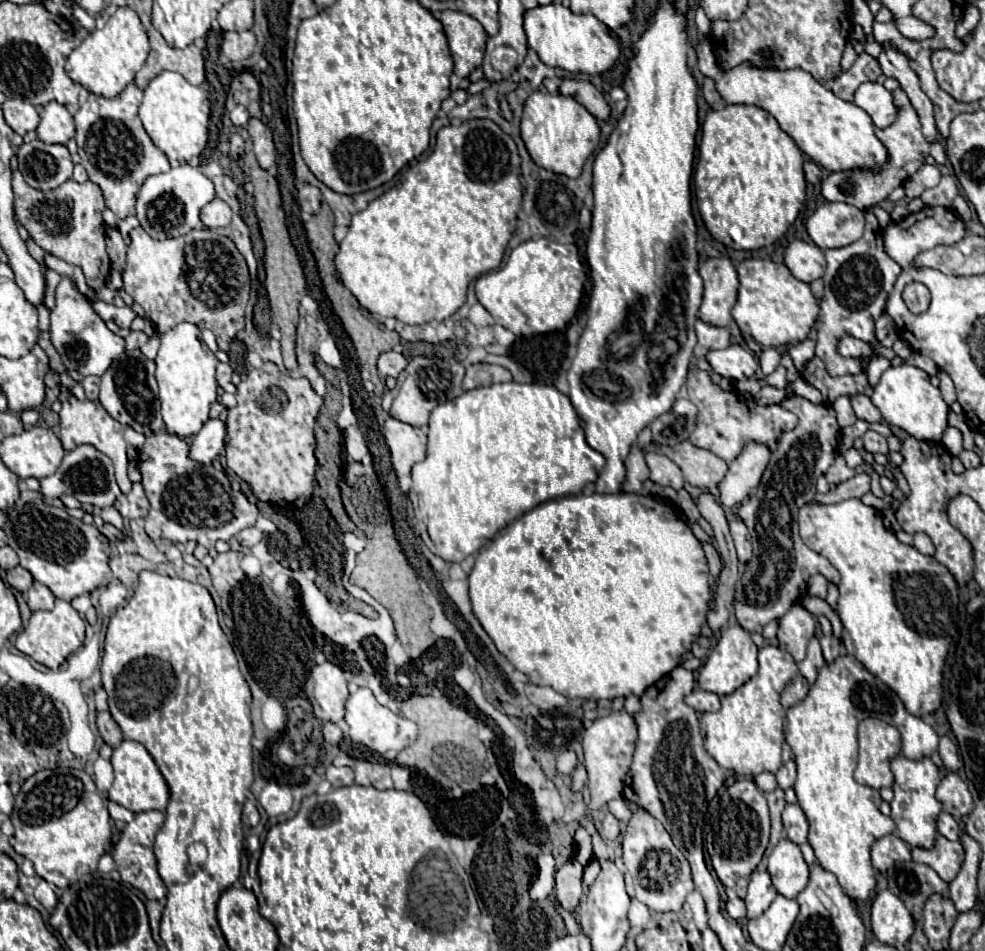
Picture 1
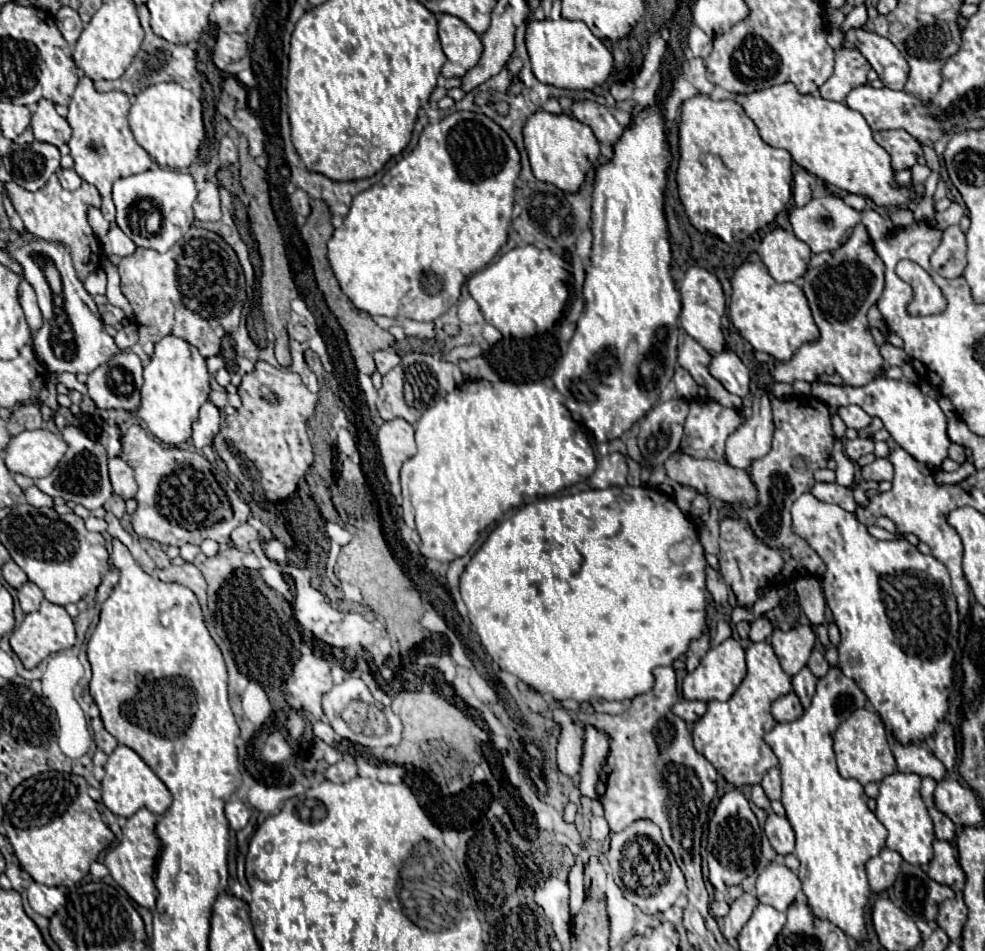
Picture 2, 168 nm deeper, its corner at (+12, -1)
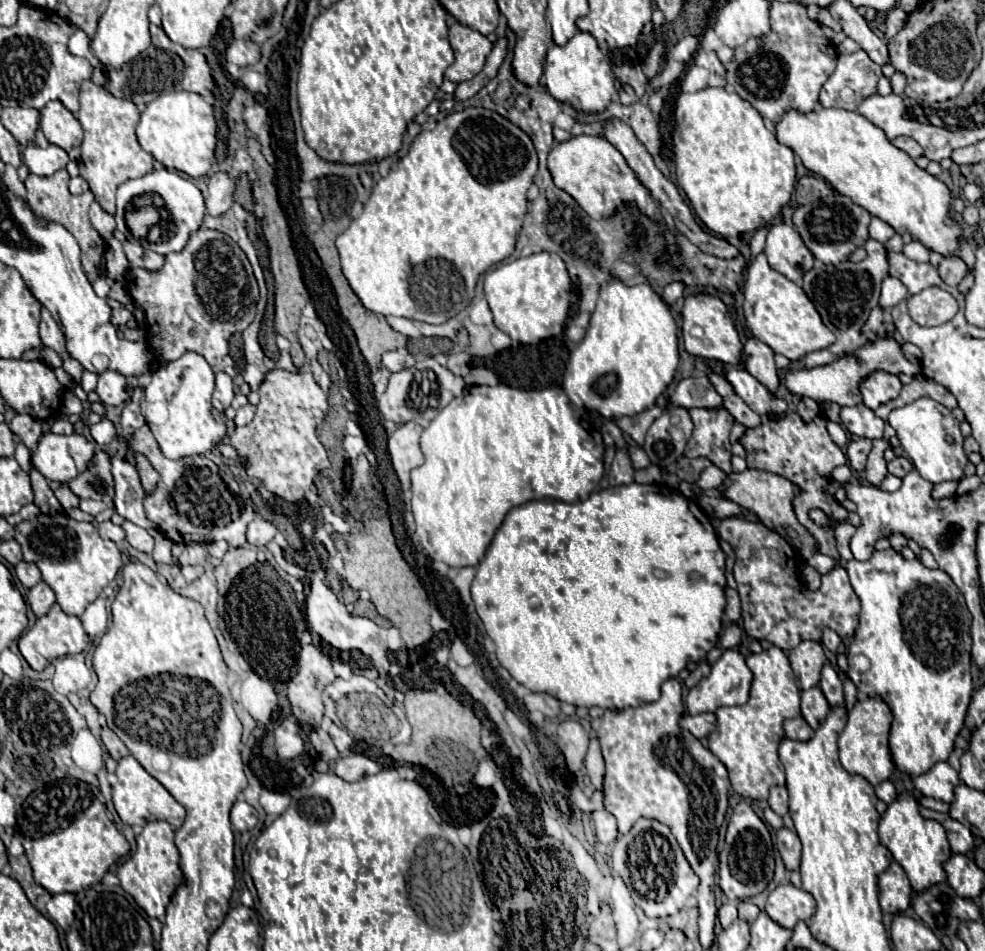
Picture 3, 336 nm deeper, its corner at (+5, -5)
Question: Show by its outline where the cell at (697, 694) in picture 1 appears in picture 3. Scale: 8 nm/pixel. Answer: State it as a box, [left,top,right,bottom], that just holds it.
[680,713,716,739]

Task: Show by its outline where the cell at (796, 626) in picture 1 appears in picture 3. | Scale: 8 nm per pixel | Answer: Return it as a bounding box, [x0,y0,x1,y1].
[788,641,826,691]

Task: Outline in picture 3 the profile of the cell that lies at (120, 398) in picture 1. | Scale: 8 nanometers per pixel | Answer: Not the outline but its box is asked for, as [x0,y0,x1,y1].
[96,369,138,407]

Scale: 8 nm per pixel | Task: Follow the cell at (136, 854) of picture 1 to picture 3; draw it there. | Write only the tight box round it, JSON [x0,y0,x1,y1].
[118,821,184,921]

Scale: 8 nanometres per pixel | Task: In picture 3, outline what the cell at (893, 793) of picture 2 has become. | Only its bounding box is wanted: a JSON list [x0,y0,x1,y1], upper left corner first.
[878,793,952,891]

